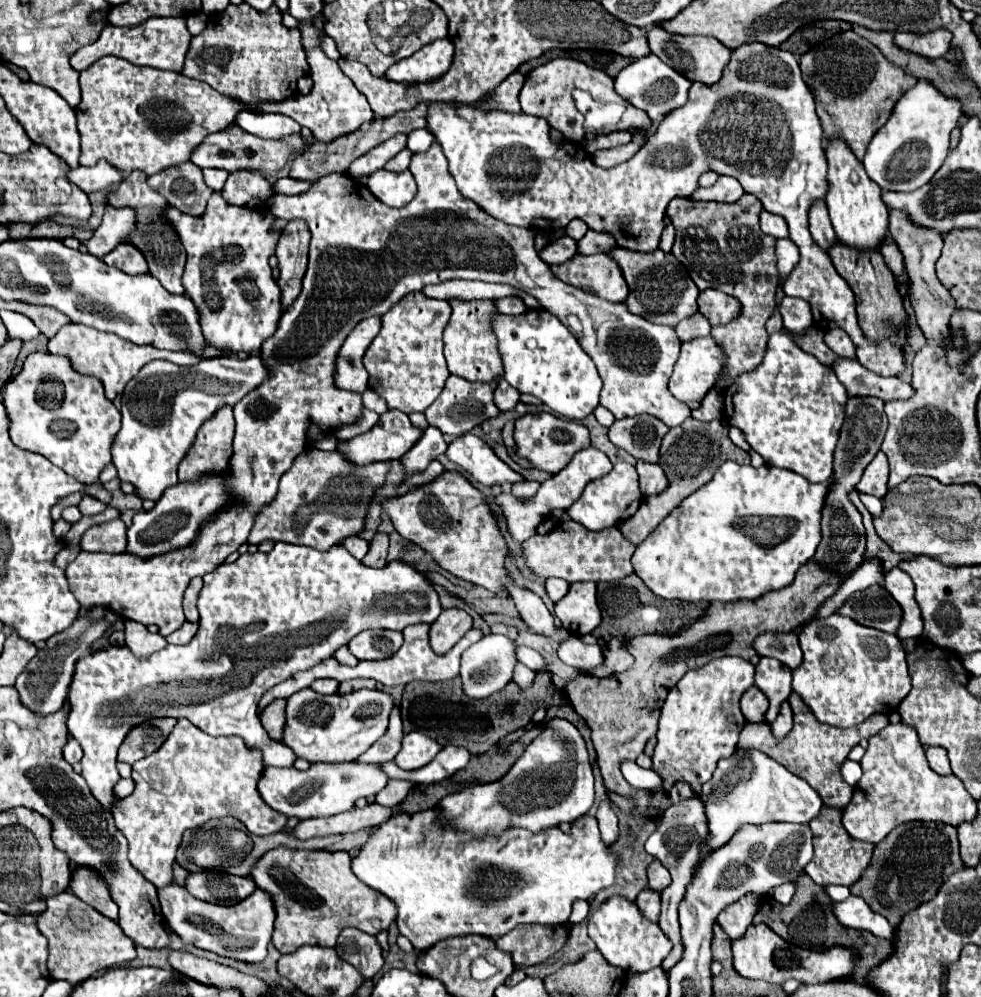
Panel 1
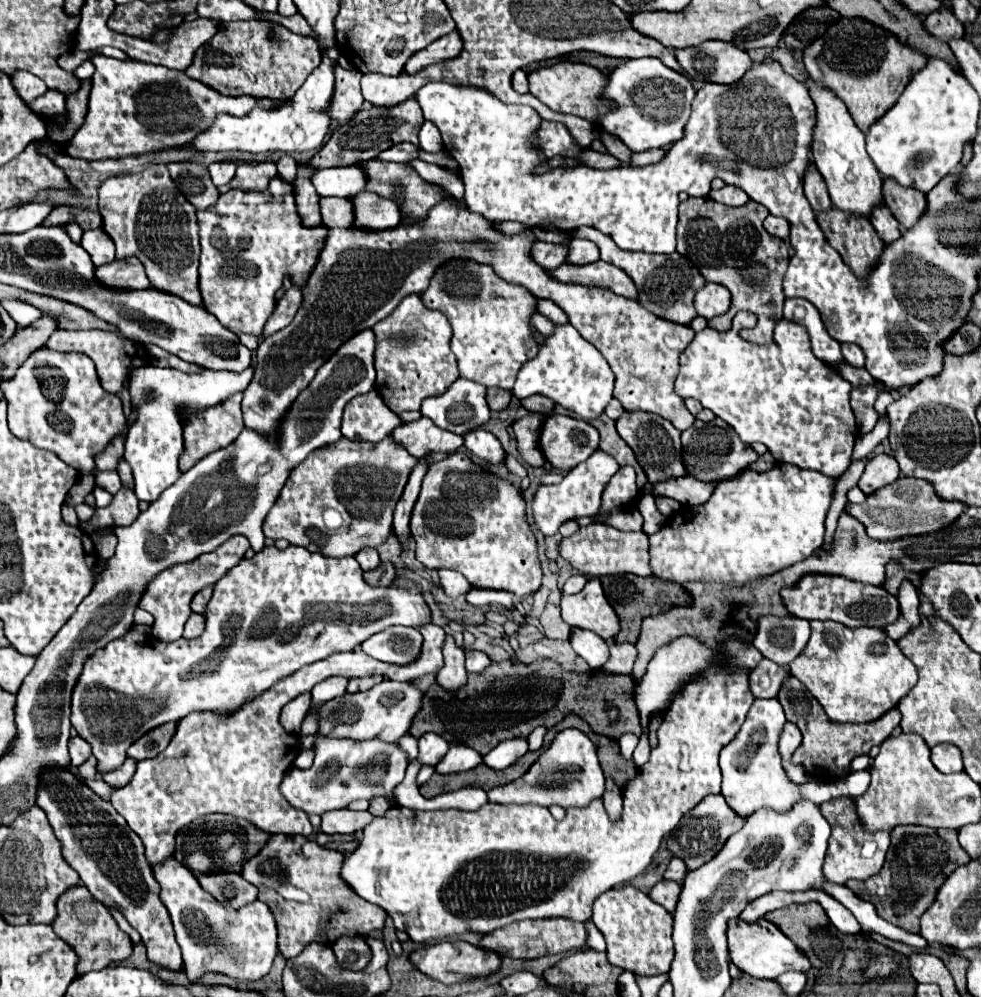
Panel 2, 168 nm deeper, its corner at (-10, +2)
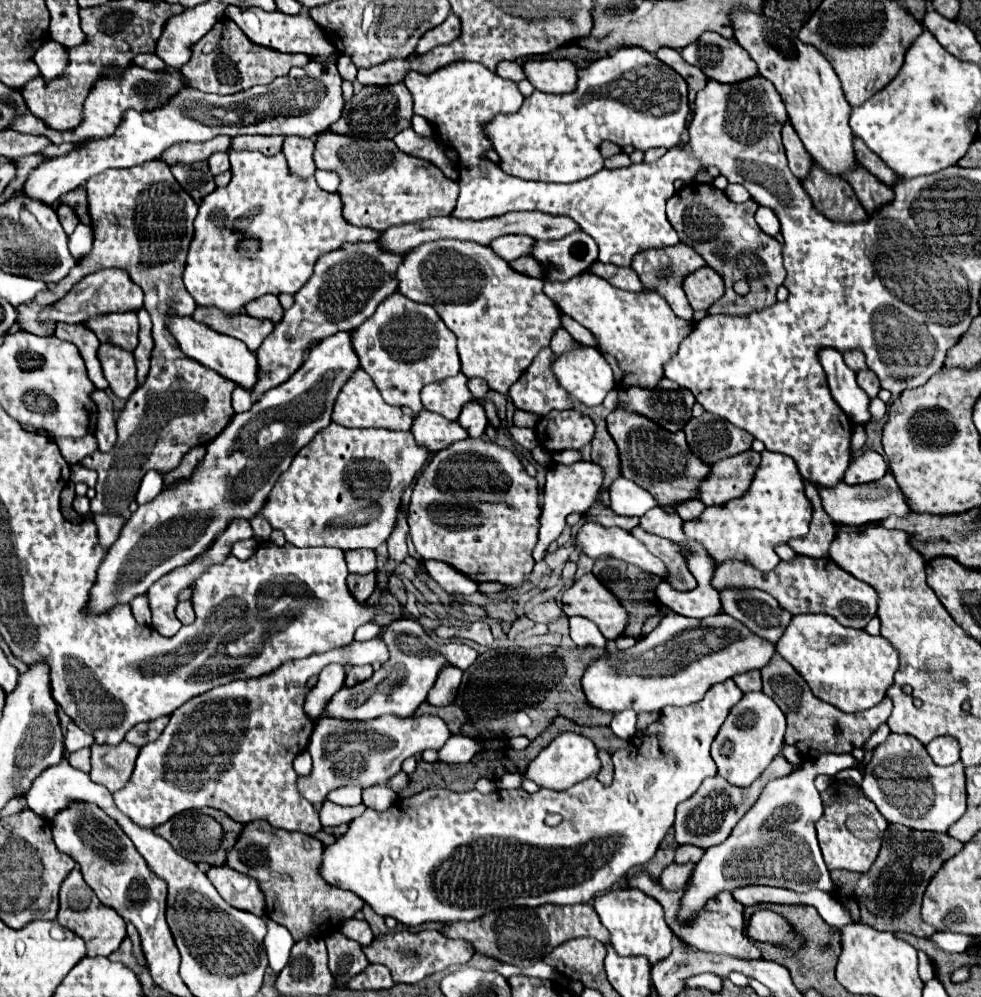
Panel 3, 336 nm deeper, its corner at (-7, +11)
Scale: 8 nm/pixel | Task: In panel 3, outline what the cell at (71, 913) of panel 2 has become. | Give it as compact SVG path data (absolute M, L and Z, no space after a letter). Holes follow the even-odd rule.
M73 868L71 874L63 880L61 884L61 892L59 892L59 916L57 920L73 930L75 934L79 934L85 944L87 944L87 950L89 950L89 956L109 956L111 952L115 952L121 944L121 940L125 938L125 920L115 912L111 910L109 906L103 906L95 892L87 886L87 882L83 880L79 868Z

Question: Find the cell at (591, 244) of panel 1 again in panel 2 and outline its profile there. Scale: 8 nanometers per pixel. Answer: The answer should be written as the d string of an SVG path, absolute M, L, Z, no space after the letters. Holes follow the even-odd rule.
M574 237L570 243L570 257L568 261L574 265L586 265L586 263L594 263L600 259L600 251L596 247L596 243L588 241L588 239L578 239Z

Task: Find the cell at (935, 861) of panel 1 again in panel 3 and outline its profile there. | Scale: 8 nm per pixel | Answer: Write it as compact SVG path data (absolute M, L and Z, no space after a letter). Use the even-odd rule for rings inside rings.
M889 824L883 834L881 852L865 874L855 874L847 870L833 870L831 880L837 884L835 898L847 908L853 922L867 924L875 930L889 932L909 932L915 936L933 936L937 930L921 920L921 898L935 876L935 872L955 856L963 844L949 834L911 830L901 824Z

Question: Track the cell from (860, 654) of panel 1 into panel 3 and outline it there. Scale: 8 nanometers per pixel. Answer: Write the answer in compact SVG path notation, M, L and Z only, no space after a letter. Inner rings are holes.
M825 614L793 616L775 648L795 666L819 700L833 704L845 714L877 706L885 698L885 690L891 686L893 674L899 668L899 654L885 638L869 636L865 630L845 628Z

